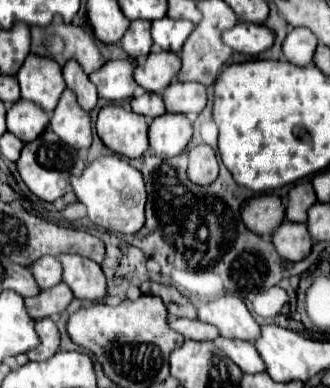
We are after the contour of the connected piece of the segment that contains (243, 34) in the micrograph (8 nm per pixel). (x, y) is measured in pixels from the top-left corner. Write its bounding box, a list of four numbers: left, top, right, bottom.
[224,22,276,56]

